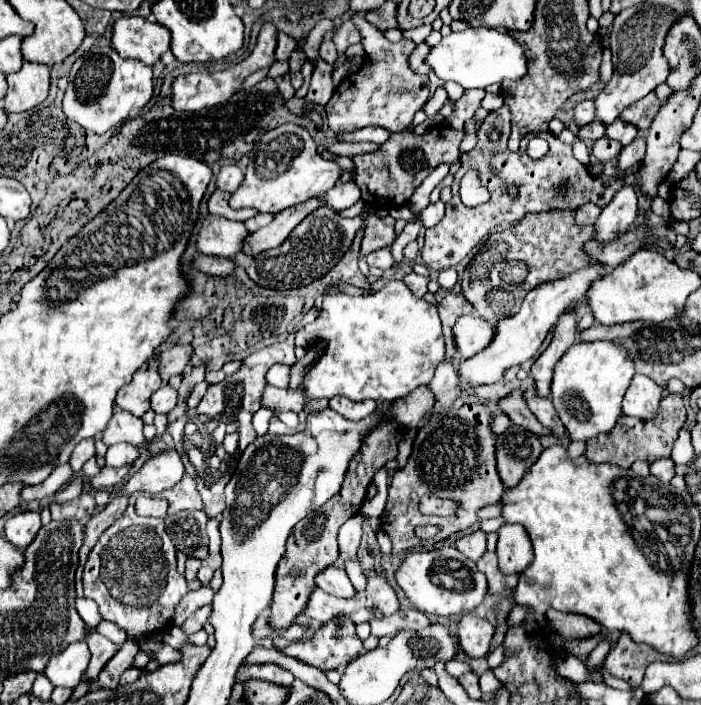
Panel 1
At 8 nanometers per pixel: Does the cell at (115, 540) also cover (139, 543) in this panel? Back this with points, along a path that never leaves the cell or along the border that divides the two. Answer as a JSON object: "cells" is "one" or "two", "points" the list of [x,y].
{"cells":"one","points":[[127,543]]}

